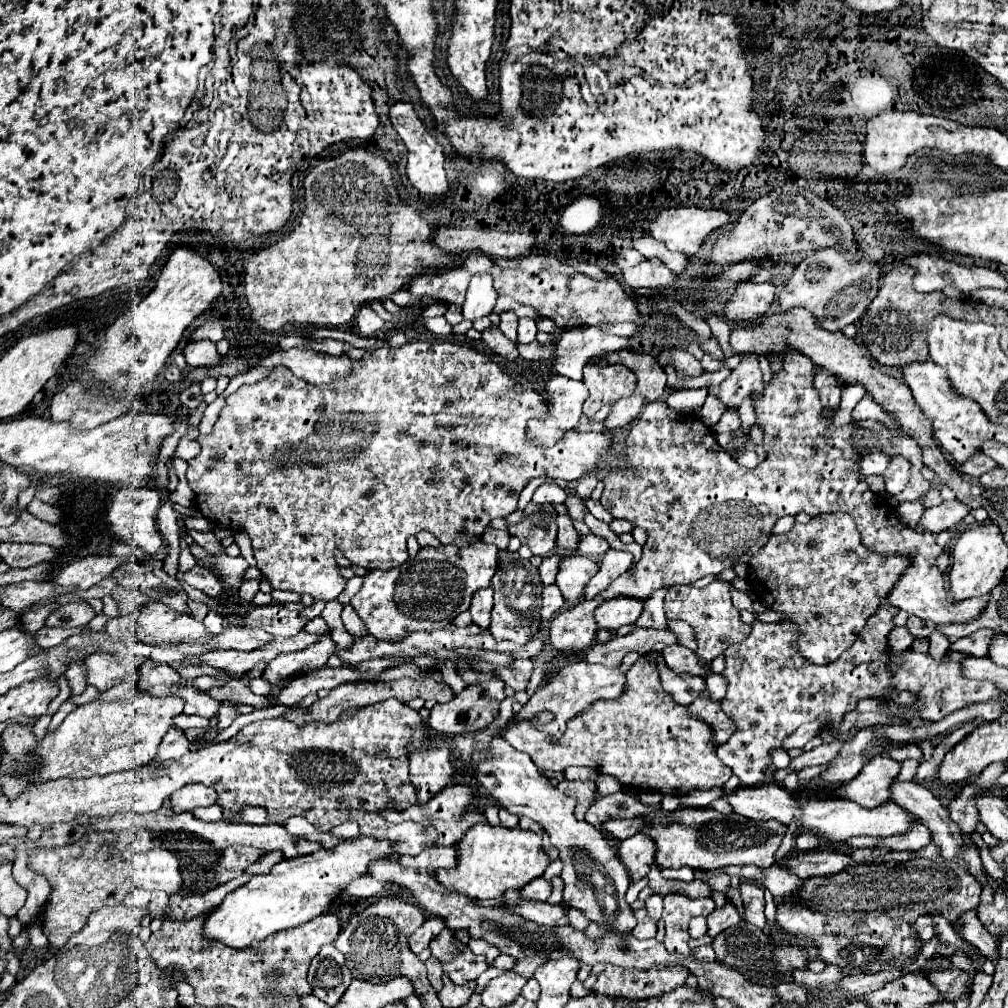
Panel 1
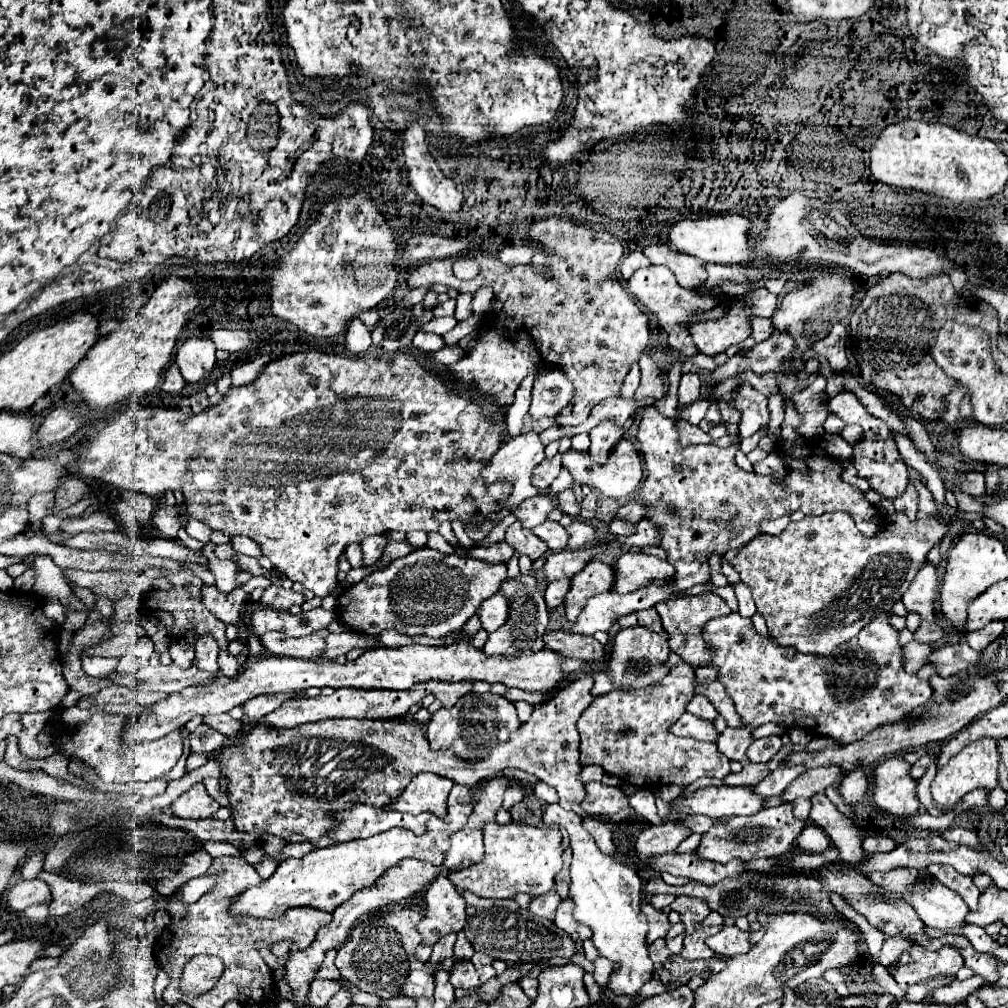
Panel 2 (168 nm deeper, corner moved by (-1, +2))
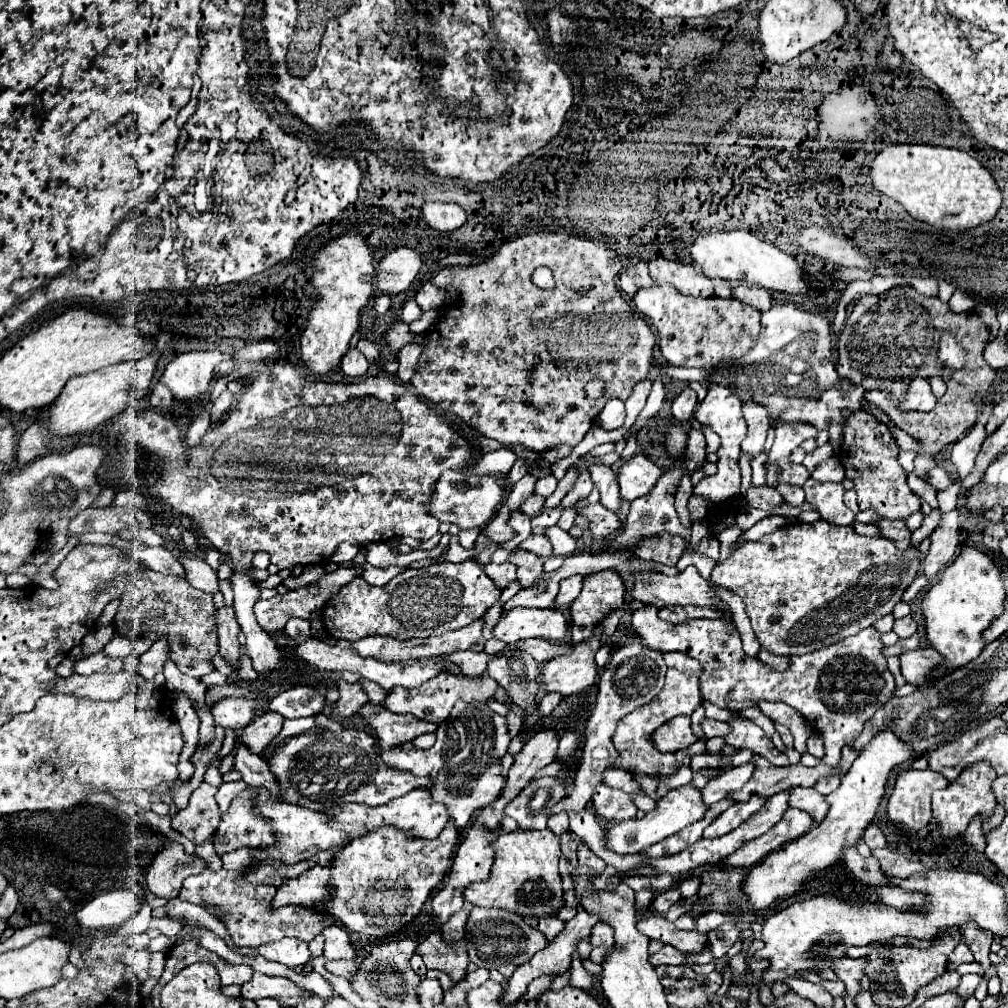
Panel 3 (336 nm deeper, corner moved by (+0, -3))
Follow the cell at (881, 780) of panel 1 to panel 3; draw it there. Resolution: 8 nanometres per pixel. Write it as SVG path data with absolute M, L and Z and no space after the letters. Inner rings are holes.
M931 769L903 771L887 803L889 819L911 829L925 827L931 821L931 793L947 785L949 781Z

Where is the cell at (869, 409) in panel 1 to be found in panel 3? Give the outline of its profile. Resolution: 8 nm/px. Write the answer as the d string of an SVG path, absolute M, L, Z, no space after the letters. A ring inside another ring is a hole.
M951 511L943 517L941 527L931 533L931 549L923 563L923 573L929 581L939 577L939 571L953 561L959 543L959 513Z

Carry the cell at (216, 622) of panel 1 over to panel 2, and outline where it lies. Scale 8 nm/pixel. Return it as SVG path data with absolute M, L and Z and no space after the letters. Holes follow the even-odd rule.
M202 634L198 636L196 644L196 662L204 666L204 670L218 670L218 642L212 634Z

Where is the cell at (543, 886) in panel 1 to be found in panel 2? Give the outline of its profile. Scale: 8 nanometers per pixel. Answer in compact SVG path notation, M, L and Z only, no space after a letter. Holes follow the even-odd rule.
M550 890L550 892L542 894L542 896L532 898L528 910L534 916L542 916L542 918L552 920L552 912L556 912L556 904L560 904L560 896L556 894L556 890Z

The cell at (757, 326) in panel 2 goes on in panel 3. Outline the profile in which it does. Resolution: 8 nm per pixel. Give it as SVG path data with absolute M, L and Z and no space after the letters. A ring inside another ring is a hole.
M653 285L649 289L639 289L633 301L637 311L657 329L661 353L667 363L675 367L713 369L723 357L751 349L751 337L759 333L761 313L737 299L689 297L679 293L673 285Z

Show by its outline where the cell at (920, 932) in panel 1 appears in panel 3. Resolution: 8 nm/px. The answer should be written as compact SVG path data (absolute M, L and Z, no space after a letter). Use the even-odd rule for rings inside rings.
M839 957L839 959L827 959L827 967L845 983L847 991L851 997L859 993L859 979L863 977L863 959L849 959L849 957Z

